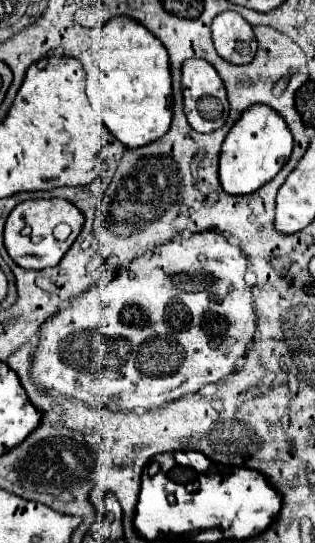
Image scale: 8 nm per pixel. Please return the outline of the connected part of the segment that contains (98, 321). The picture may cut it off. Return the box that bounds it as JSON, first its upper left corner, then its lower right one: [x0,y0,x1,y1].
[31,232,257,414]

